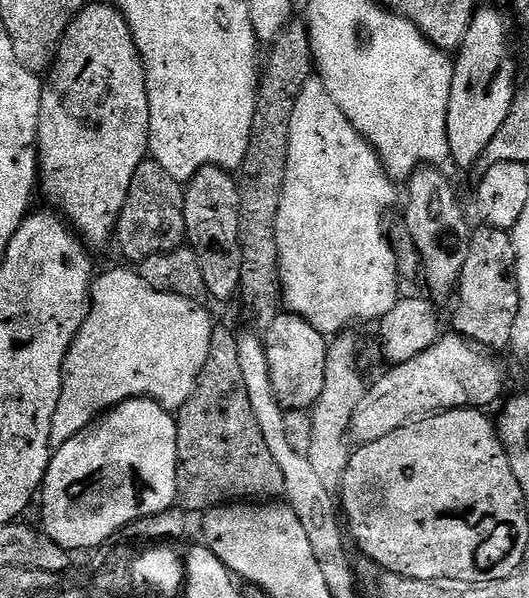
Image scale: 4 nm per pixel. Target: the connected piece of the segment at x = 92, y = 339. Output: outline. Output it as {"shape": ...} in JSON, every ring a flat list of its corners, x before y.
{"shape":[[125,267,96,276,89,312,63,361,58,404,55,417,51,417,50,448,56,449,71,441,75,433,91,426,98,415,128,399,153,399,169,412,176,412,192,393,203,365,207,365,215,320,194,300,151,289,136,270]]}

